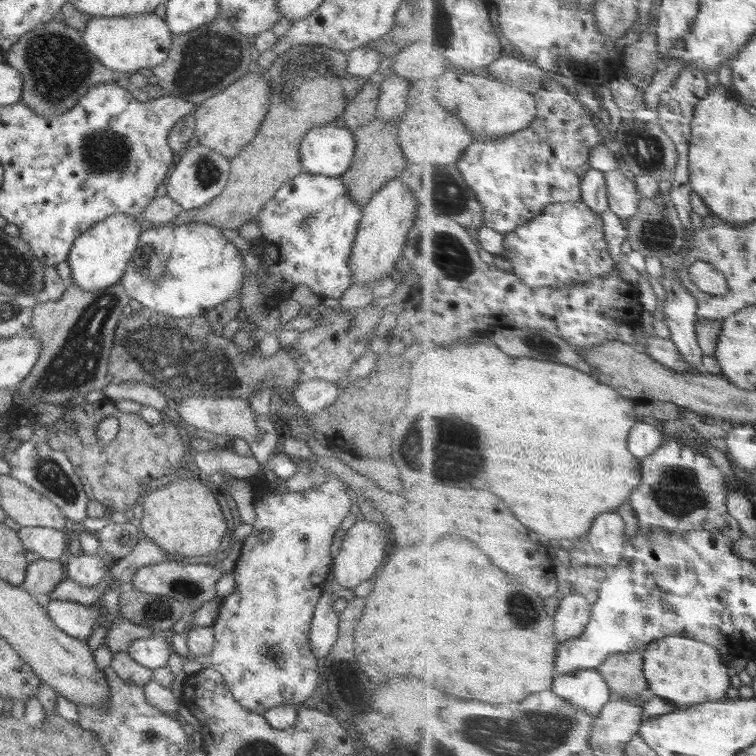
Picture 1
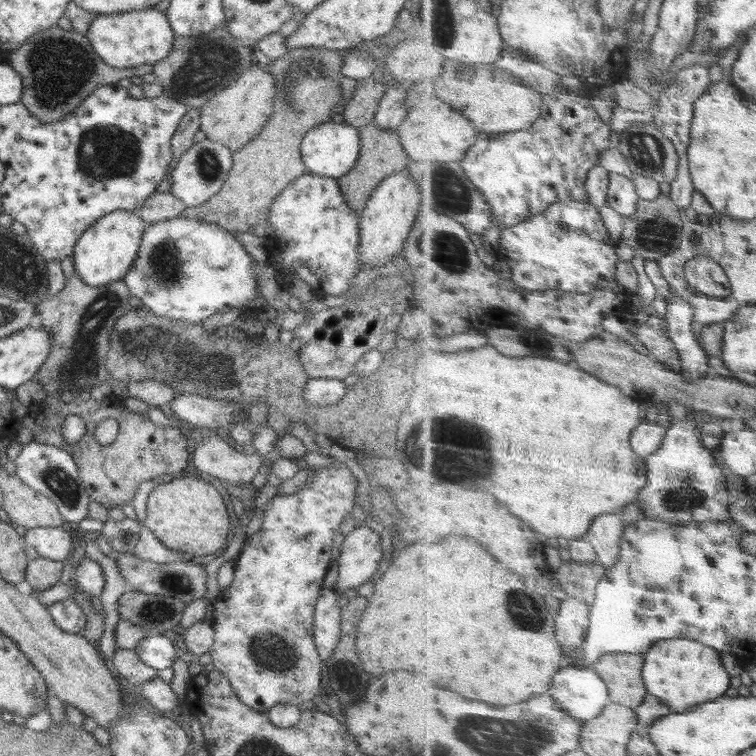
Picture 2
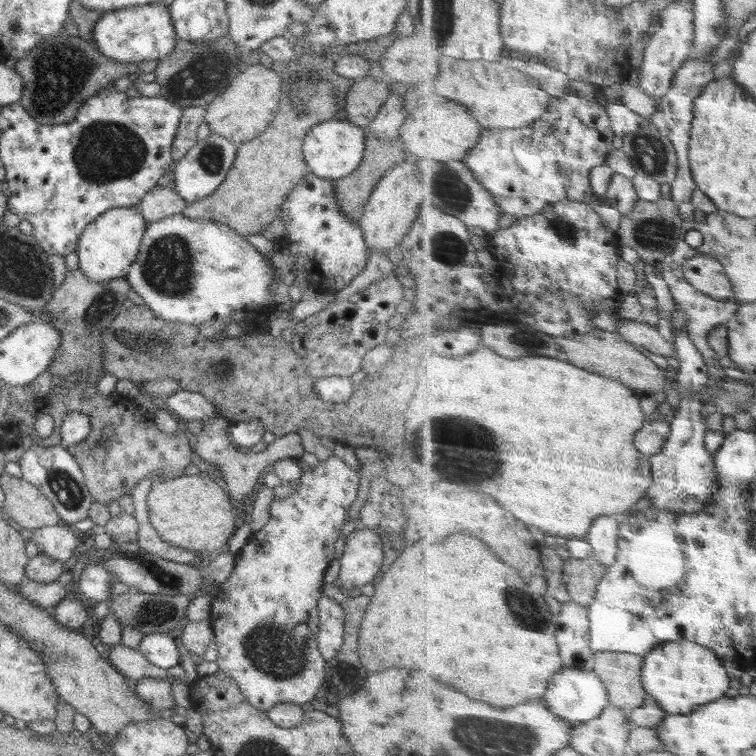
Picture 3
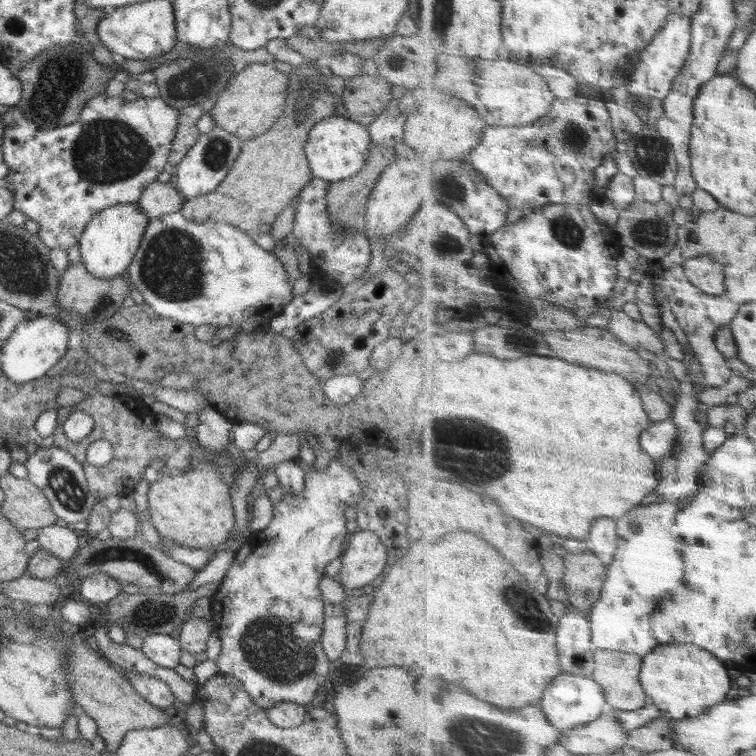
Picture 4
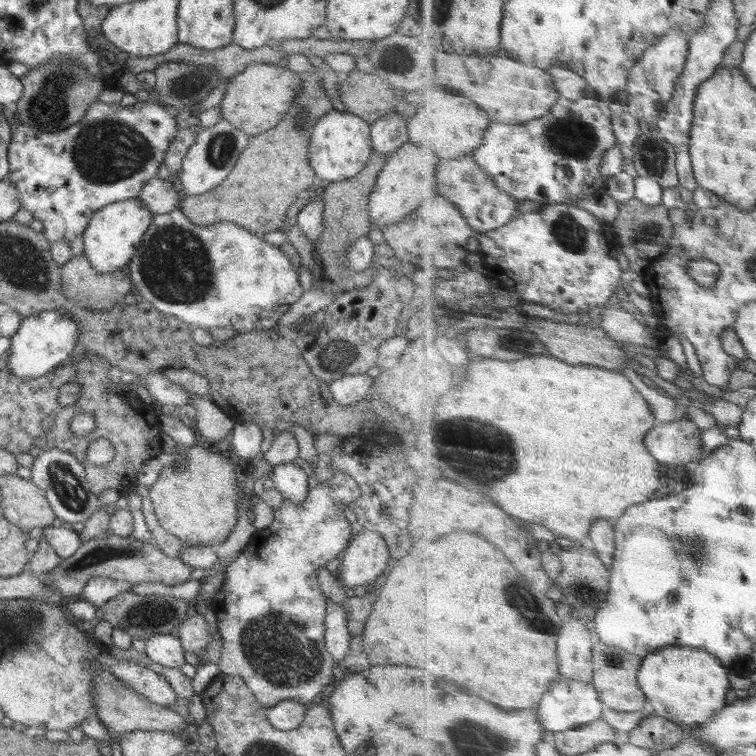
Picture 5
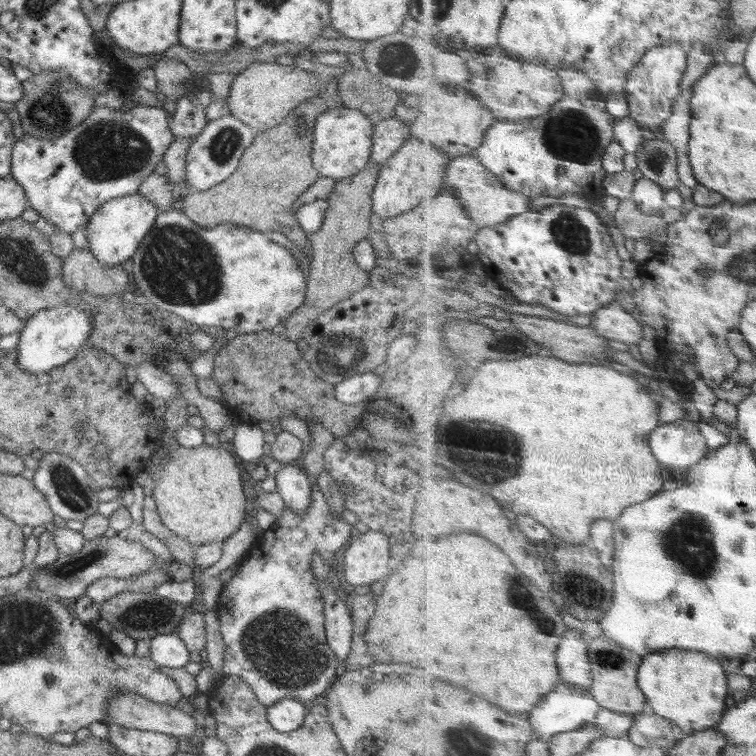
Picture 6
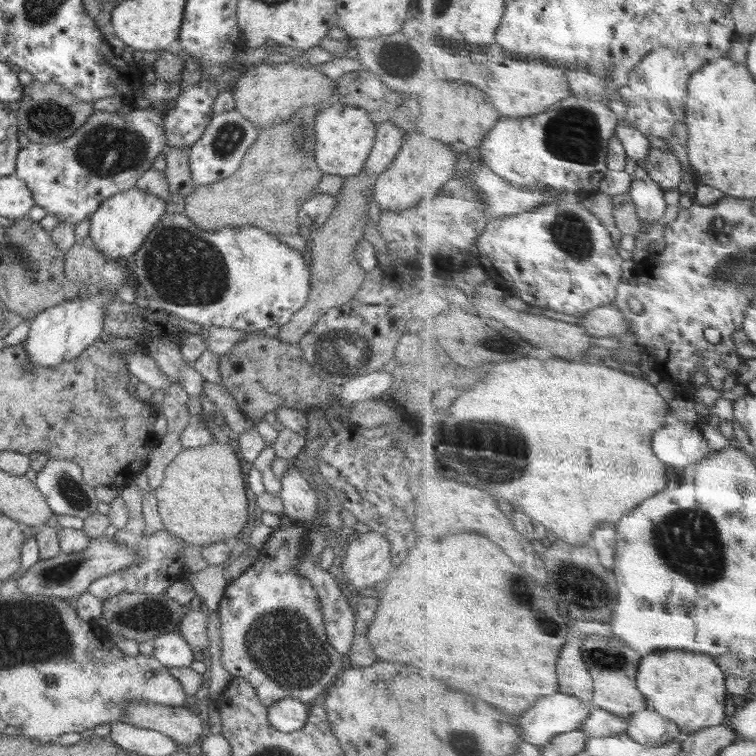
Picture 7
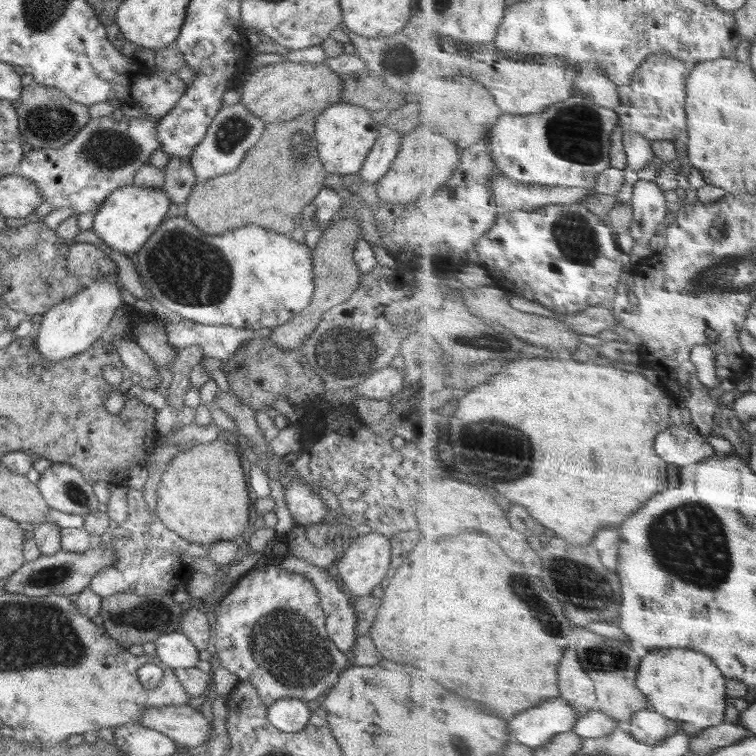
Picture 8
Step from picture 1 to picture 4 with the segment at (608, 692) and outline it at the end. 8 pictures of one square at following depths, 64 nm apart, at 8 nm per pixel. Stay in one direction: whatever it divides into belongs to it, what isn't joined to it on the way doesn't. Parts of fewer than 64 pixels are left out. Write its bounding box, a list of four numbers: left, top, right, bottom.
[540,672,609,731]

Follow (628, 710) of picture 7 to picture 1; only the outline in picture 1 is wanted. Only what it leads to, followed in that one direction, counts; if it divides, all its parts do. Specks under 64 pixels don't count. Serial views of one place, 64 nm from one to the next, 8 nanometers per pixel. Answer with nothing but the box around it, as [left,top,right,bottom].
[597,651,650,704]

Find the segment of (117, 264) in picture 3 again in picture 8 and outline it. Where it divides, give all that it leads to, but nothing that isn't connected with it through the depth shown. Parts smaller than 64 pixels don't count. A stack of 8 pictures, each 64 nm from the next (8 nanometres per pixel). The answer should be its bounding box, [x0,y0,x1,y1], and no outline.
[91,184,172,256]

